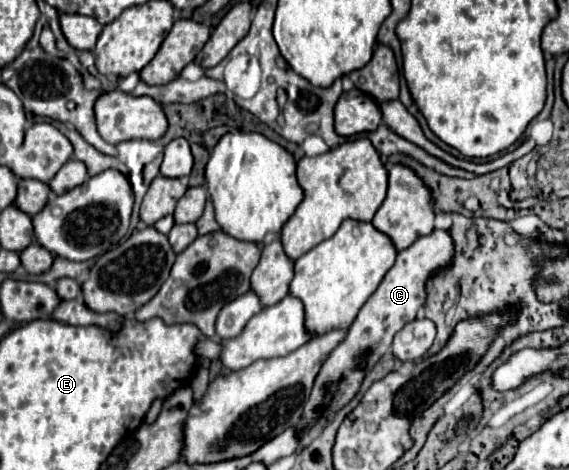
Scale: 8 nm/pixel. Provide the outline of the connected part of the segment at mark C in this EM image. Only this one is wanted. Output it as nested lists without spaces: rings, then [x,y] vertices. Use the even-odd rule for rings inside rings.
[[[432,231],[426,237],[420,237],[408,249],[396,255],[396,263],[390,267],[378,289],[370,295],[370,299],[358,311],[354,323],[348,327],[344,341],[328,355],[320,373],[316,375],[310,399],[304,407],[304,413],[296,425],[298,439],[310,435],[322,423],[328,421],[330,415],[340,411],[348,401],[352,401],[368,375],[374,363],[388,351],[394,335],[410,321],[416,319],[416,311],[422,307],[426,299],[426,277],[440,269],[442,265],[450,265],[450,257],[454,255],[454,241],[450,241],[448,231]],[[362,357],[366,357],[366,365],[362,367]]]

